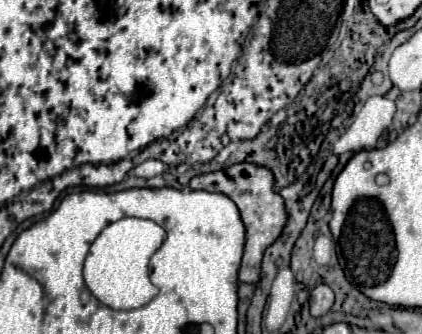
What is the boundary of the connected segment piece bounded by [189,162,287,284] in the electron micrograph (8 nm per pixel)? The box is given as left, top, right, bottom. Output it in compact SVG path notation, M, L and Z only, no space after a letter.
M241 162L241 164L233 164L225 170L195 176L195 178L191 178L189 188L221 192L237 204L237 208L241 212L241 220L245 224L245 252L243 252L243 260L241 260L241 268L239 268L239 280L247 282L247 284L255 284L259 280L263 252L269 244L273 244L279 238L279 234L285 226L285 220L287 220L283 198L273 188L273 174L263 166Z

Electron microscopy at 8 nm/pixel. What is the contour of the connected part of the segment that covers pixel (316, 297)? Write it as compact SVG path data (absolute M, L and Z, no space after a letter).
M317 284L309 296L311 314L317 318L317 316L329 312L331 306L333 306L333 290L327 284Z

